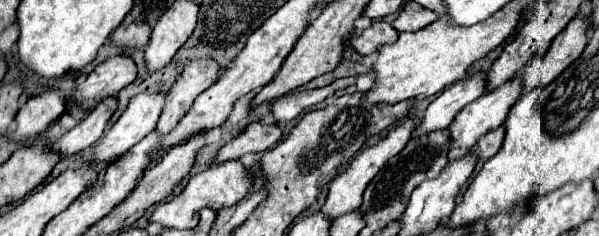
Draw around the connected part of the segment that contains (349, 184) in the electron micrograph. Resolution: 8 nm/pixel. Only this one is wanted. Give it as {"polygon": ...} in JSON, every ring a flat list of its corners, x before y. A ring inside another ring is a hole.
{"polygon":[[407,118,405,122,401,122,397,128,393,128,381,142,377,142,375,146,369,146,365,148,349,166,343,174,339,174,333,182,331,182,331,188,329,188,329,196,327,196,327,202,323,206,323,212,329,216,329,218,337,218,337,216,343,216,347,212,353,212,361,206,361,200,363,200,363,192,367,188,367,184,371,182,371,178,387,164,389,158,393,158,395,154,399,154,407,142,413,138,411,132,415,132,417,128,417,120,415,118]]}

